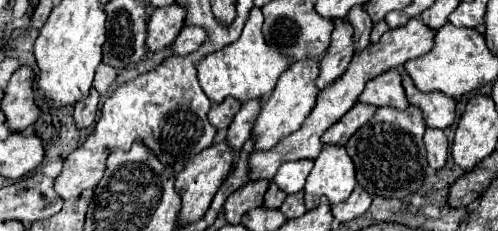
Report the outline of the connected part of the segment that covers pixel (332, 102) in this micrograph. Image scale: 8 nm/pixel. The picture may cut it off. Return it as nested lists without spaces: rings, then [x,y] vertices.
[[[412,18],[408,24],[396,28],[396,30],[388,30],[386,34],[382,34],[382,38],[374,44],[368,44],[362,52],[358,52],[348,70],[338,78],[334,80],[332,84],[328,84],[320,94],[318,94],[318,100],[316,100],[316,108],[312,110],[312,116],[308,116],[308,120],[302,124],[302,128],[298,132],[294,132],[292,136],[280,140],[280,144],[276,144],[274,148],[266,150],[266,152],[254,152],[250,154],[250,180],[260,180],[260,178],[274,178],[276,170],[280,168],[282,162],[288,162],[288,160],[300,160],[300,158],[316,158],[322,148],[324,148],[324,142],[322,142],[322,134],[332,126],[336,124],[358,100],[358,96],[362,94],[364,86],[368,80],[376,78],[378,74],[390,70],[390,68],[398,68],[398,66],[404,66],[408,60],[412,58],[418,58],[426,52],[430,52],[432,48],[432,36],[434,32],[422,24],[420,18]]]

